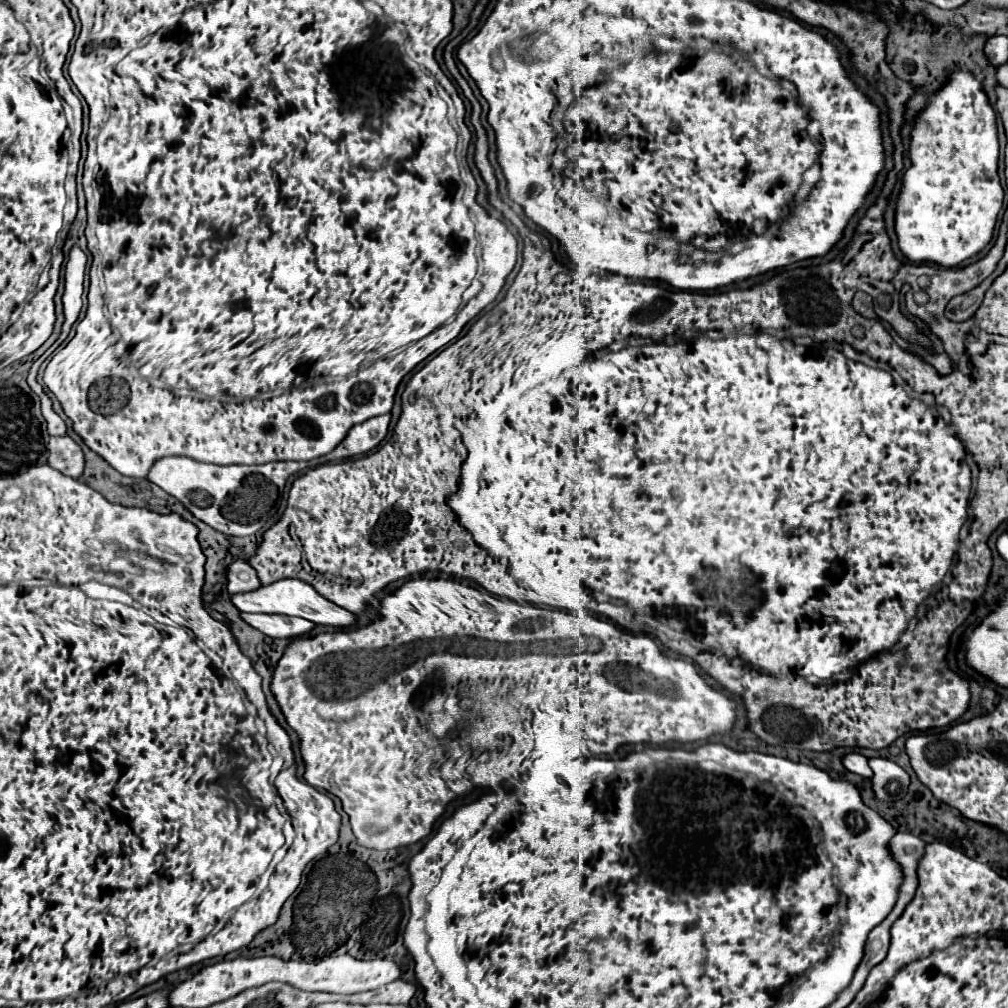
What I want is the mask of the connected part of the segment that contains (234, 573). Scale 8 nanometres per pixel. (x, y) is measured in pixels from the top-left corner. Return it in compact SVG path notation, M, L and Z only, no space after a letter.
M236 560L226 568L226 588L230 594L256 590L258 586L260 586L260 580L248 562Z

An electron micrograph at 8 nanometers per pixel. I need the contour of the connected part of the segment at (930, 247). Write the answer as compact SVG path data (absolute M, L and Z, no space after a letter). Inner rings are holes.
M956 70L938 96L928 102L912 132L910 158L912 166L904 172L904 186L896 208L898 246L912 262L936 262L944 268L958 266L960 262L978 254L992 240L996 216L1004 198L998 178L996 112L982 90L982 82L978 82L970 72Z

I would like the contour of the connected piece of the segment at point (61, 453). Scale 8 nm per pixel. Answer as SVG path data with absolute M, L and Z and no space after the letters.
M70 436L50 438L46 450L48 450L48 466L52 466L54 470L58 470L70 478L82 476L84 454L82 454L80 446Z

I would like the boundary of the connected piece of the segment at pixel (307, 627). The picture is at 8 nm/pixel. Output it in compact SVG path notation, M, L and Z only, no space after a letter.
M242 614L240 616L248 626L260 630L270 638L298 638L308 634L314 624L302 618L292 616L276 616L276 614Z

